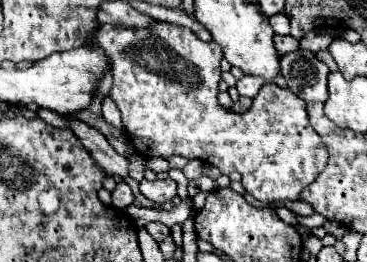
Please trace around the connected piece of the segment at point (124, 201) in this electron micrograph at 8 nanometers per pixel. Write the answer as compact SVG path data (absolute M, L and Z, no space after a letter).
M124 181L118 183L115 190L112 192L112 204L118 208L126 208L133 204L134 199L135 197L132 190Z

